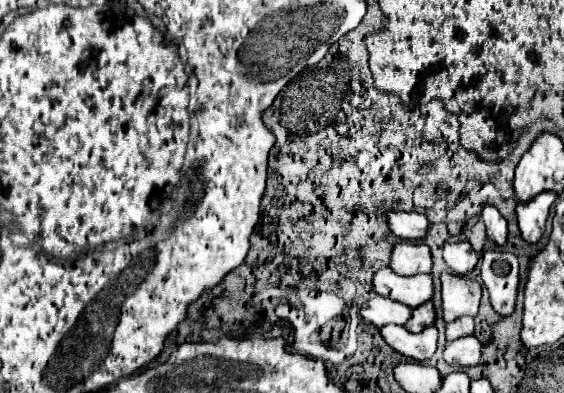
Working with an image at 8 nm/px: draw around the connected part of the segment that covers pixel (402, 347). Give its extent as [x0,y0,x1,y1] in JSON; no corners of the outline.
[380,325,438,361]

